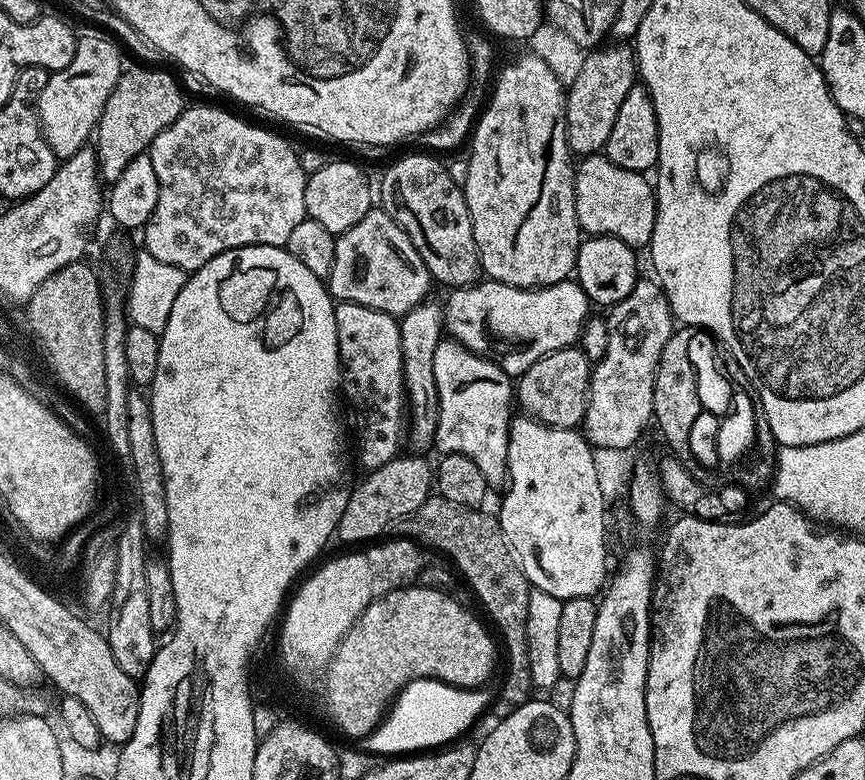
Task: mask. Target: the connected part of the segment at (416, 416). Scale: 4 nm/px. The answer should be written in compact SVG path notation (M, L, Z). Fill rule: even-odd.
M429 298L414 306L406 315L399 317L402 334L402 370L404 371L404 395L406 412L410 417L410 440L413 449L424 450L436 438L436 419L438 418L438 386L434 382L434 350L445 335L444 305Z

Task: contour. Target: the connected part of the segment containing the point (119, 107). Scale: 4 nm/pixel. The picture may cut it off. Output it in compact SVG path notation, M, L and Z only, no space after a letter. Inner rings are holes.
M132 68L121 71L120 81L114 86L110 98L106 98L106 106L96 123L94 147L96 149L96 167L101 181L111 186L134 162L134 158L145 155L148 147L184 113L186 101L180 84L168 72L159 72L156 68Z

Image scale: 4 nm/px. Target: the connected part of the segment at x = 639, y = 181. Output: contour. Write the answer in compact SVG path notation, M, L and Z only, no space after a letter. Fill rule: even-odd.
M597 154L583 157L574 175L576 177L576 213L581 233L588 236L613 236L626 242L634 250L647 249L651 245L656 221L656 193L653 181L645 173L622 170L622 166L614 166L614 162L610 162L607 156Z

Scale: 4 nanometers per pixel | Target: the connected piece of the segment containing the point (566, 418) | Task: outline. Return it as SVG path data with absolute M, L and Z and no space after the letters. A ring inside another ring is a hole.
M578 346L554 350L530 370L526 370L518 378L514 388L514 396L525 413L534 420L540 420L555 428L576 428L584 423L584 411L588 405L588 381L592 379L593 365L586 354Z

